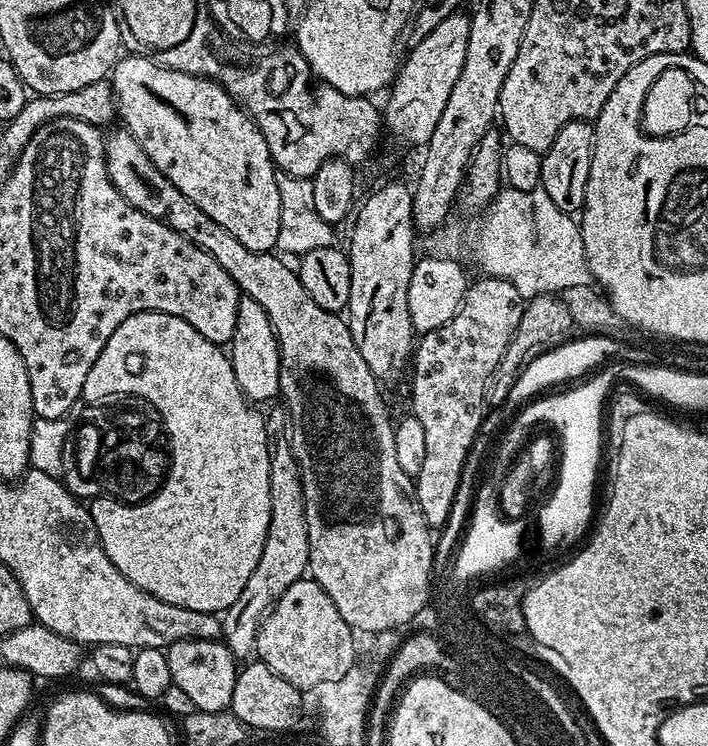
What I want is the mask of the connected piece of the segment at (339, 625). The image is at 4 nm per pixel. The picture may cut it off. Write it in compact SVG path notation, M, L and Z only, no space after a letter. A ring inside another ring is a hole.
M301 578L276 600L272 611L260 623L255 655L278 678L286 678L295 688L311 690L320 683L338 683L357 663L353 631L346 618L338 614L334 602L330 602L326 590L311 578Z

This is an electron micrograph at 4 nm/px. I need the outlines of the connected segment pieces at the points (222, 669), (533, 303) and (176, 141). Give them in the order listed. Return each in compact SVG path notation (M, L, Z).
M179 640L167 648L172 682L201 712L223 712L232 703L238 671L237 657L220 640Z
M559 295L531 297L525 303L522 322L518 322L518 330L514 330L514 338L510 338L510 346L506 346L506 354L502 354L502 362L498 362L494 374L490 374L490 378L486 382L485 405L489 409L499 409L510 393L511 387L518 382L522 372L540 355L568 342L573 332L574 325L570 312L566 310L563 299Z
M128 54L117 60L110 73L110 83L123 127L136 139L138 146L146 150L150 162L154 162L154 166L158 166L158 170L162 170L162 174L170 178L170 182L174 182L174 186L178 186L194 206L210 214L218 226L230 230L246 250L272 252L280 229L278 169L272 163L266 138L262 138L252 117L232 99L231 94L206 76L158 66L150 62L147 54Z

